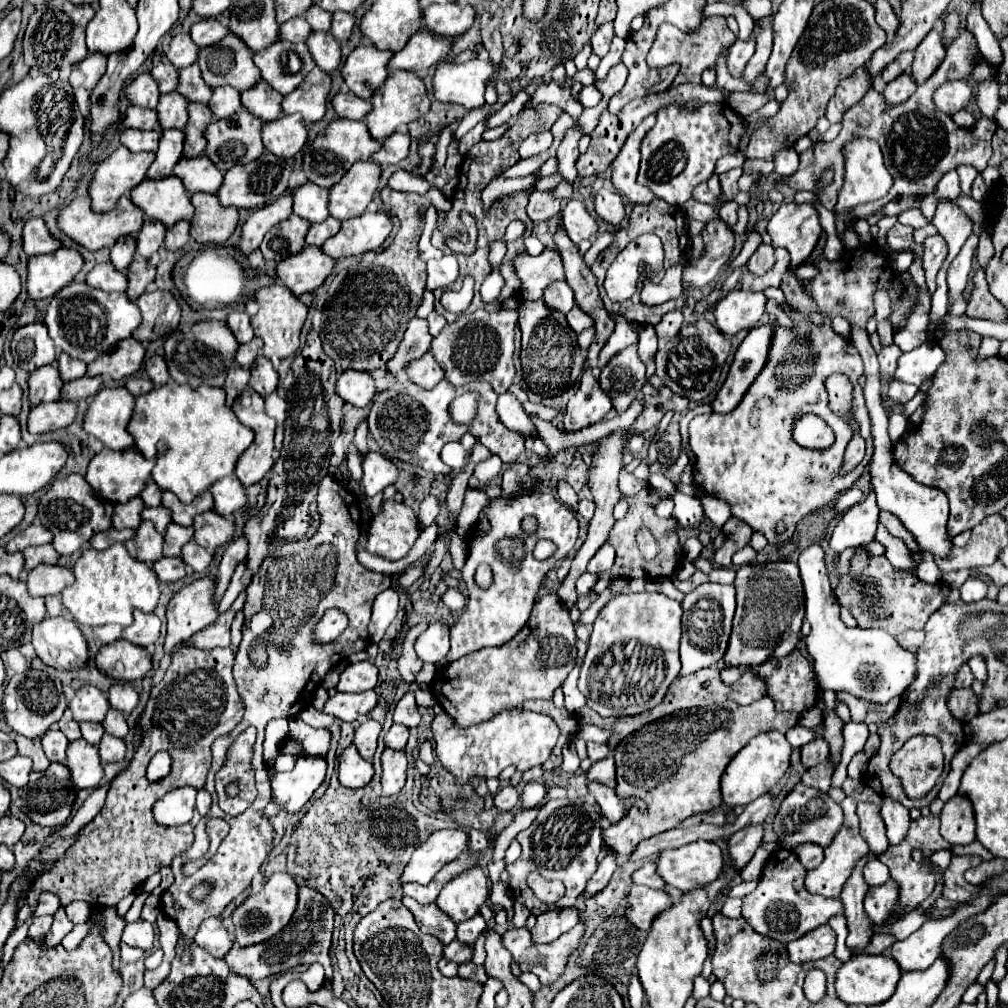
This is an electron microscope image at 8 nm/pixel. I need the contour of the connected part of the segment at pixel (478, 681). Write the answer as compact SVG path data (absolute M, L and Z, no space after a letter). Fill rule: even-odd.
M545 594L535 602L529 622L511 642L499 648L481 648L459 658L449 668L443 666L443 670L437 670L433 694L455 726L467 728L487 722L511 706L521 706L523 700L551 698L555 688L559 688L575 668L575 658L575 626L569 612L555 594Z

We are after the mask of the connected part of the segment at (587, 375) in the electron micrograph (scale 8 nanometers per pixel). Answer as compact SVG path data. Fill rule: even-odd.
M587 368L581 374L579 388L573 394L573 398L567 404L565 410L565 432L577 432L585 426L591 426L605 418L607 406L611 406L611 400L601 390L599 382L593 376L593 370Z

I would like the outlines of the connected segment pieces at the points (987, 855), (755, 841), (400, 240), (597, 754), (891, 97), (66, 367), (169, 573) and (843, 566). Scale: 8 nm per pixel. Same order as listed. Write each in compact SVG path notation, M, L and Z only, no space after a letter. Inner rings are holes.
M977 840L965 846L953 846L952 854L959 856L978 855L983 860L987 861L994 858L994 856L987 849L985 849Z
M755 824L755 826L747 826L741 828L739 832L733 834L733 838L729 838L729 854L733 858L735 868L743 868L755 854L755 850L759 848L761 840L763 840L763 824Z
M383 188L381 200L389 208L389 212L401 220L401 228L395 240L377 256L369 256L367 264L357 264L357 270L329 298L327 310L323 312L321 342L325 354L333 358L337 372L343 372L347 368L385 368L385 364L395 356L407 324L411 322L411 318L415 318L417 306L421 304L427 278L425 262L417 256L417 240L423 226L423 220L419 220L419 210L425 212L429 204L441 210L451 210L451 202L441 196L437 188L431 188L425 196ZM385 302L391 304L383 306Z
M587 742L587 754L593 762L597 760L603 760L607 754L609 754L609 748L607 744L597 744L597 742Z
M901 74L899 78L895 78L895 82L889 82L885 86L885 92L883 92L885 102L889 106L899 106L915 92L915 88L917 88L917 84L913 82L911 74Z
M69 354L59 356L59 372L63 382L71 382L75 378L83 378L87 372L87 364L79 362L77 358L71 358Z
M161 558L159 562L153 564L153 570L163 584L173 584L185 578L183 558Z
M849 548L849 550L843 550L843 552L839 554L839 558L837 558L837 562L835 562L837 576L843 576L843 574L847 574L847 568L849 568L849 558L851 558L851 554L853 554L853 548Z

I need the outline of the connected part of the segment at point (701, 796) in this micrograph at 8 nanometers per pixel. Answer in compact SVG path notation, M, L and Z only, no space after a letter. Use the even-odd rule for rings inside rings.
M763 696L749 706L729 702L717 708L679 710L625 736L615 748L617 794L641 798L647 802L647 812L629 810L617 824L603 830L605 844L619 856L629 856L637 842L675 828L693 814L717 808L721 804L719 778L731 758L753 736L767 730L787 732L797 718L797 712L777 712L773 700Z

